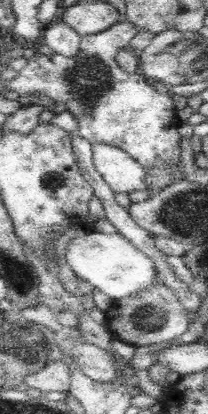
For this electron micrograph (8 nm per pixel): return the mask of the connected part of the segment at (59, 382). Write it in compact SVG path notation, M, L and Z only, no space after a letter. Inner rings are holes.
M55 360L35 374L25 378L25 384L31 389L39 390L43 395L47 392L65 392L70 388L71 374L65 361Z

